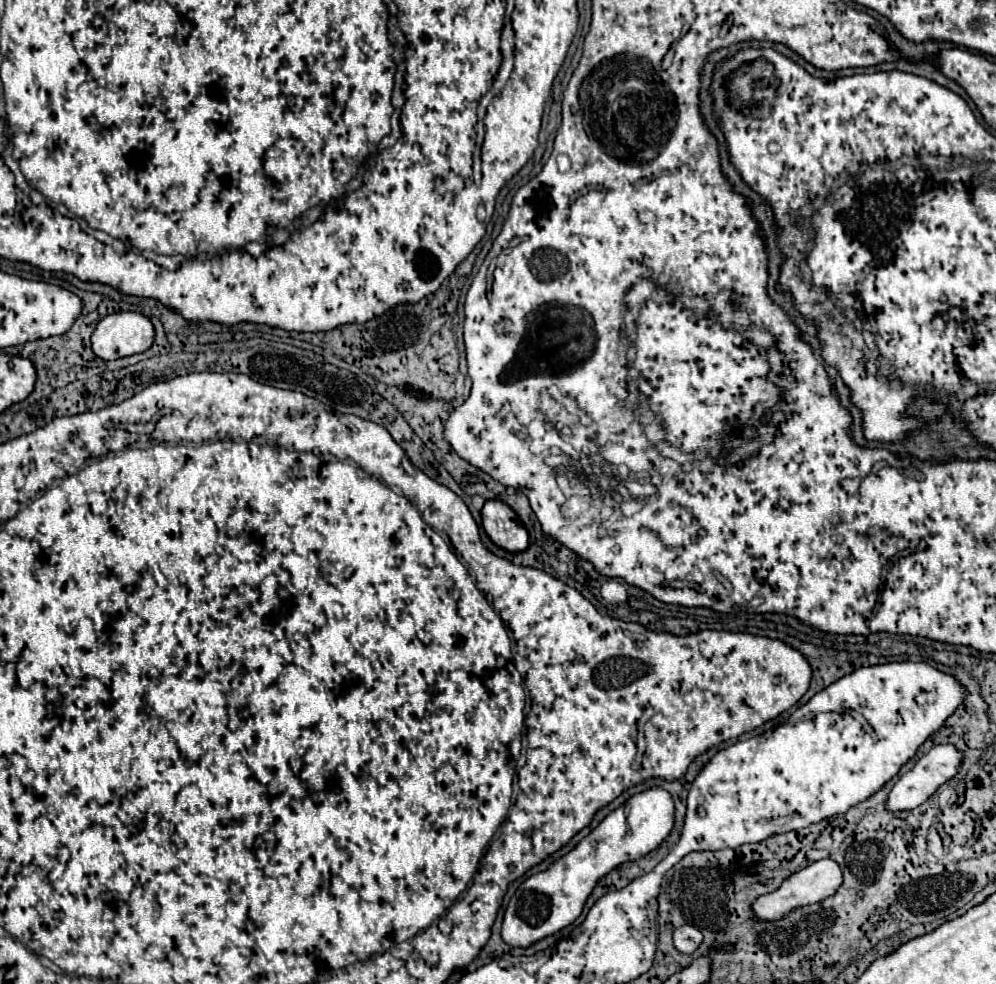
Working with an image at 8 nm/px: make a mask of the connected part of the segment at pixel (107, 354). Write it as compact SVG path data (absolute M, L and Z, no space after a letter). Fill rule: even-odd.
M137 312L105 316L91 334L93 354L103 360L117 360L145 352L153 344L153 324Z

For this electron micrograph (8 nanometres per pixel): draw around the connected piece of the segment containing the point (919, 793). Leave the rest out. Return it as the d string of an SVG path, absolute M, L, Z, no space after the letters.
M933 746L891 788L891 792L887 796L887 802L885 802L885 808L889 812L903 812L903 810L913 810L913 808L921 806L941 784L945 784L947 780L951 780L957 774L959 764L961 764L961 758L963 758L963 754L955 746Z

